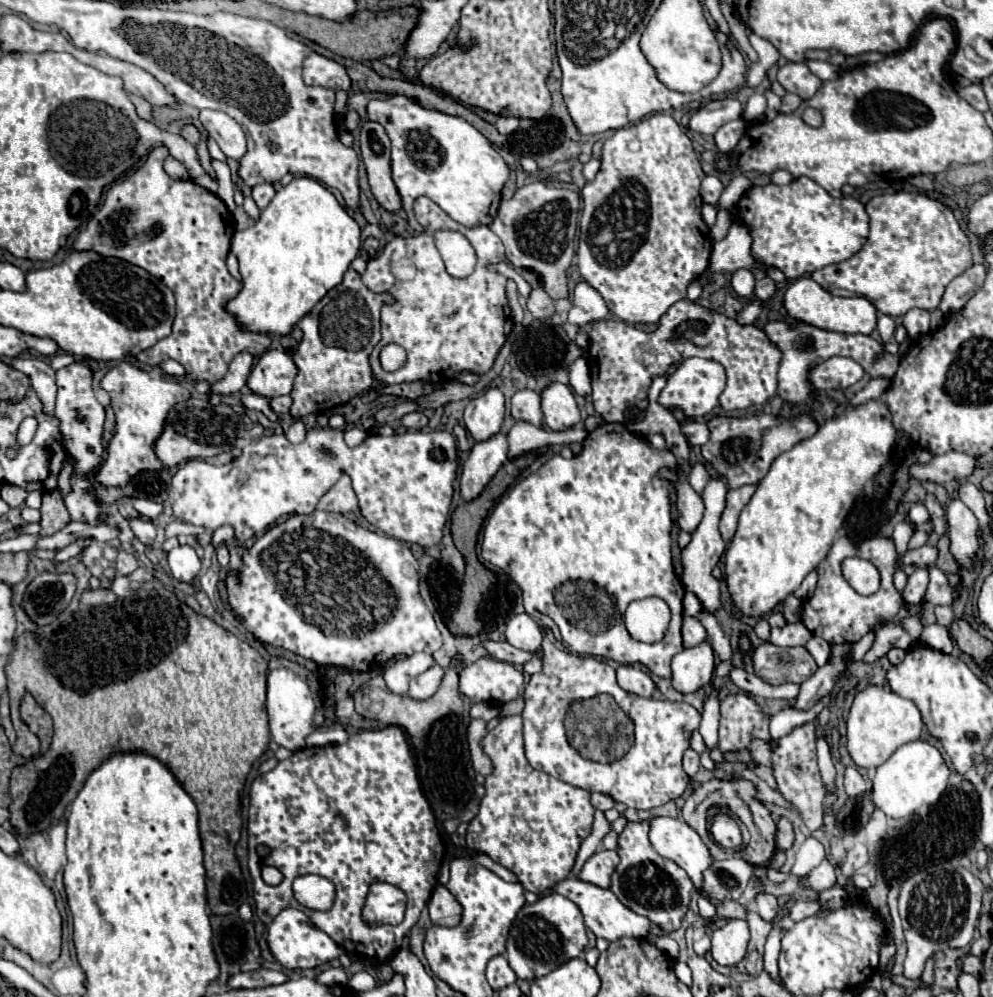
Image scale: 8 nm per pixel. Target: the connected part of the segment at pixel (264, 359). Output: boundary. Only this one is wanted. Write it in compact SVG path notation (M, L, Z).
M265 351L253 365L247 387L267 399L289 395L297 377L297 365L289 351Z

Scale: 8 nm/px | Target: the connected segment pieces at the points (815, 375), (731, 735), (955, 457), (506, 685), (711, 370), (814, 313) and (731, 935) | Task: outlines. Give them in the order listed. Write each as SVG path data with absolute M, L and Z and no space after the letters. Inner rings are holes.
M831 357L809 371L809 381L819 391L847 389L863 377L863 367L847 357Z
M745 693L727 695L725 701L721 701L721 723L719 723L719 749L721 751L749 751L753 739L769 741L769 717L759 709L759 705Z
M947 451L943 455L933 455L929 463L913 463L909 467L909 475L919 483L933 481L945 485L947 481L961 481L969 477L975 469L975 459L967 453Z
M481 657L459 671L459 691L477 703L489 697L505 705L523 695L523 681L523 671L491 657Z
M685 359L669 377L667 385L663 387L659 395L659 403L663 407L675 407L683 409L687 417L705 417L719 405L719 395L725 387L725 371L719 367L719 363L711 359Z
M801 277L795 279L787 291L785 291L785 309L789 313L789 317L825 329L825 331L837 331L837 333L863 333L863 335L871 335L871 331L877 325L877 311L875 307L863 299L863 297L835 297L829 291L825 291L823 287L819 287L811 277Z
M729 921L721 929L711 933L711 955L719 965L733 967L737 965L747 951L749 927L747 921Z

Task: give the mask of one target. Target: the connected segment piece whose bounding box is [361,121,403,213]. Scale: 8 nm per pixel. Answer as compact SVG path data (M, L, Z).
M365 121L361 129L361 155L367 167L371 191L377 203L385 211L399 213L403 205L401 205L401 195L391 179L389 151L391 151L391 145L385 129L379 123Z

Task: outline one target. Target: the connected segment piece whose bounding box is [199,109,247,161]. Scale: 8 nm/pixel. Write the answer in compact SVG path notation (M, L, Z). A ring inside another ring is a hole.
M201 109L199 119L203 127L207 129L207 133L219 143L221 151L227 157L239 161L245 155L247 151L245 133L239 127L239 123L235 123L233 117L229 117L223 111L215 111L215 109Z

